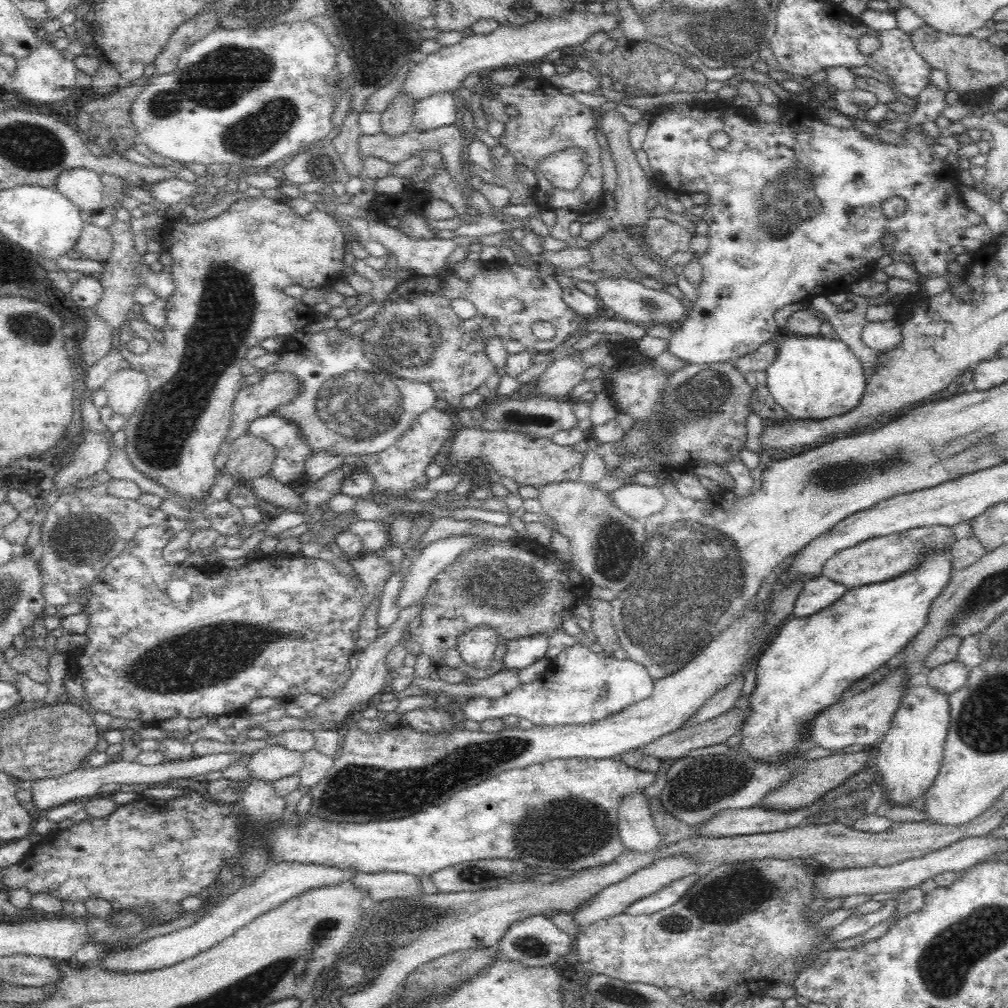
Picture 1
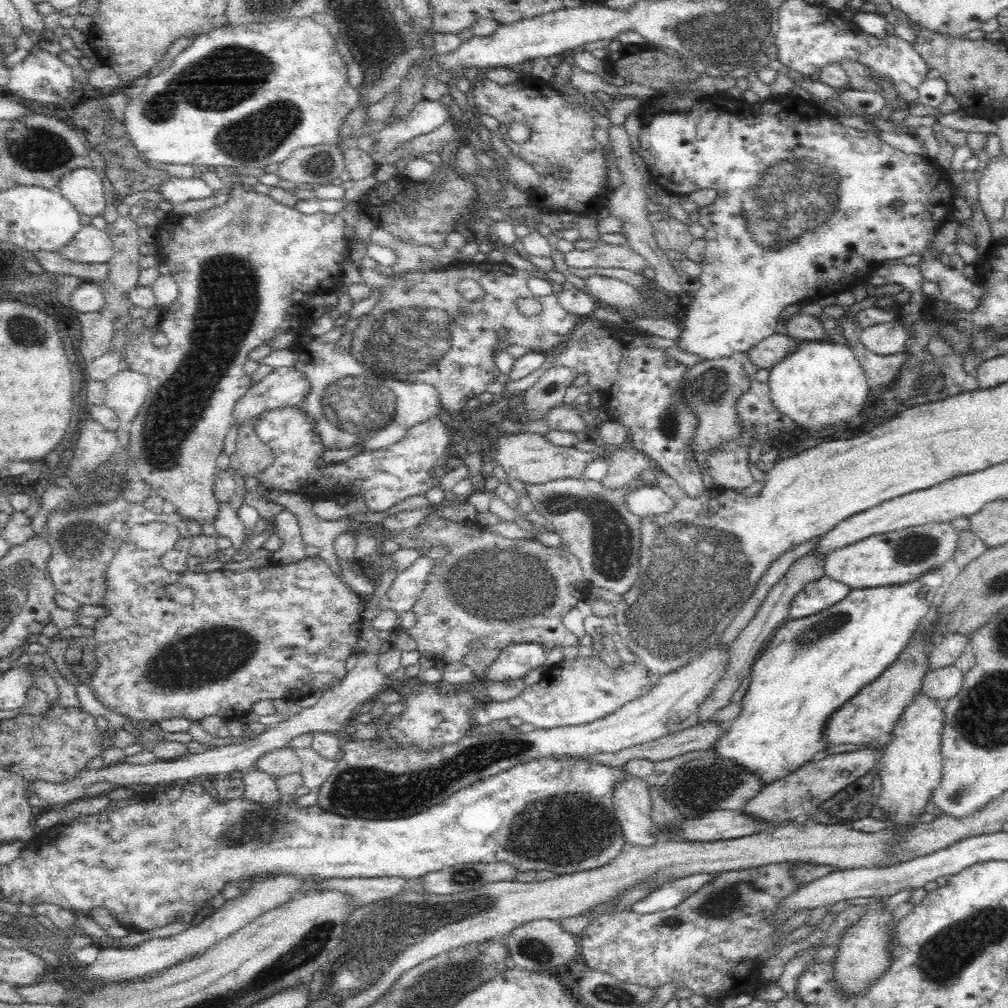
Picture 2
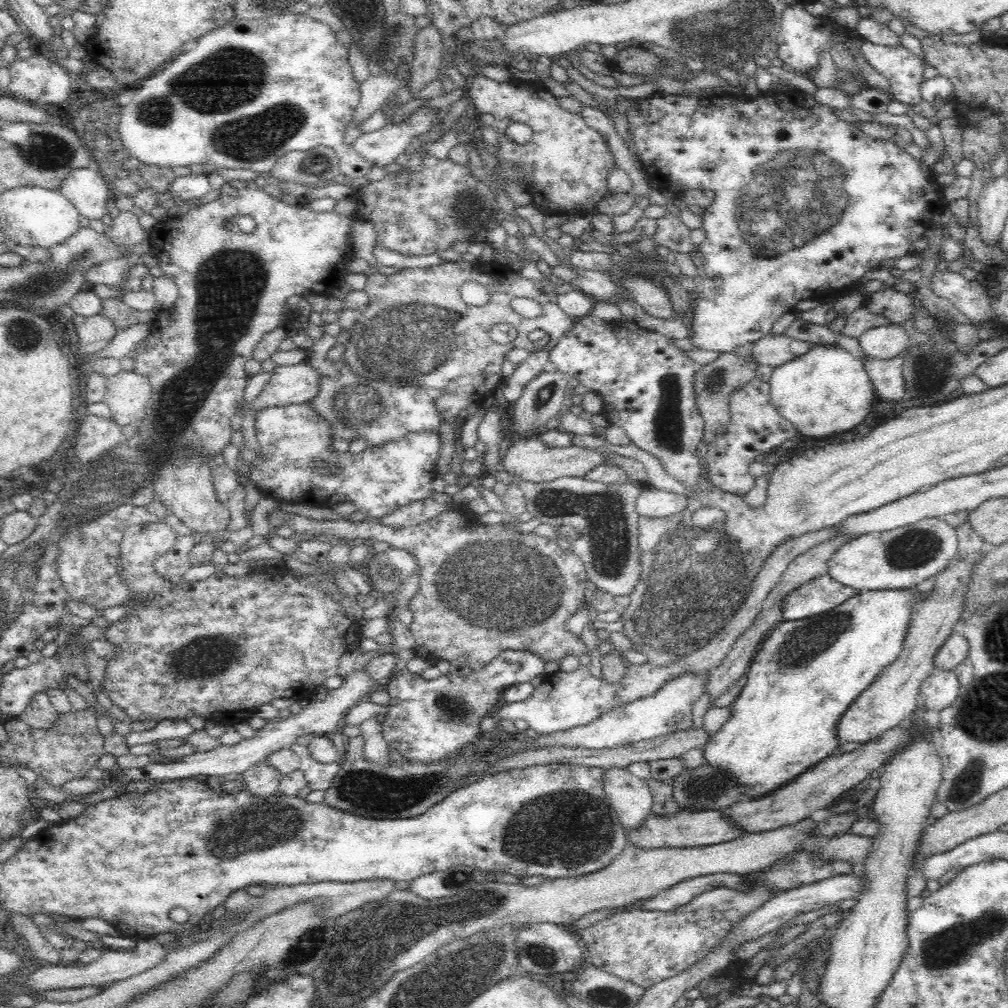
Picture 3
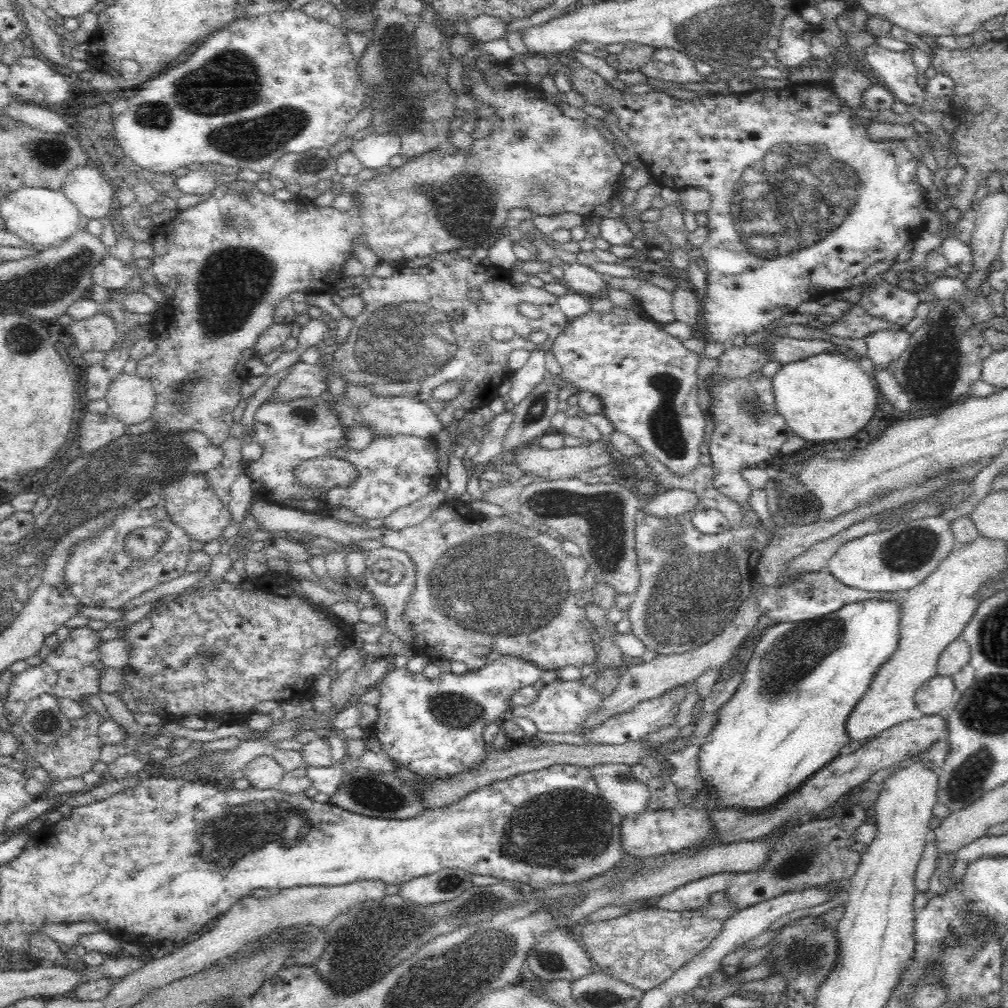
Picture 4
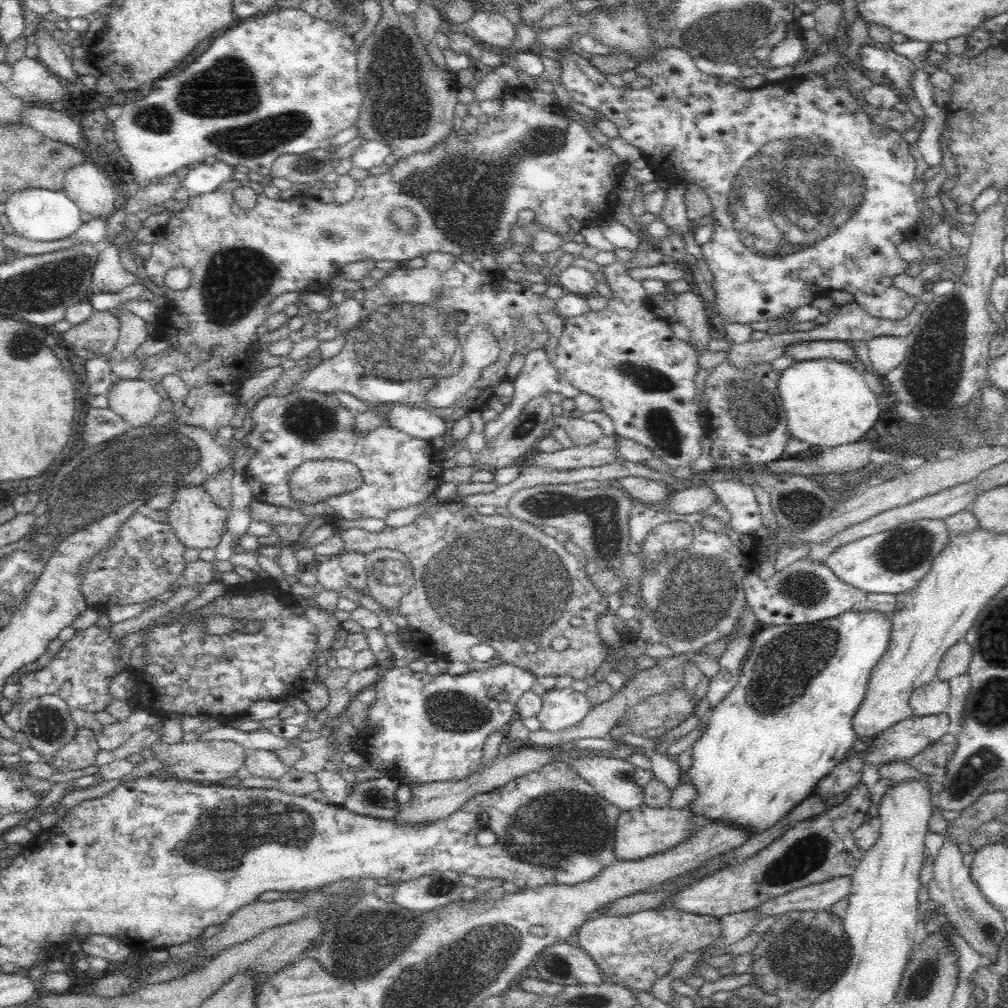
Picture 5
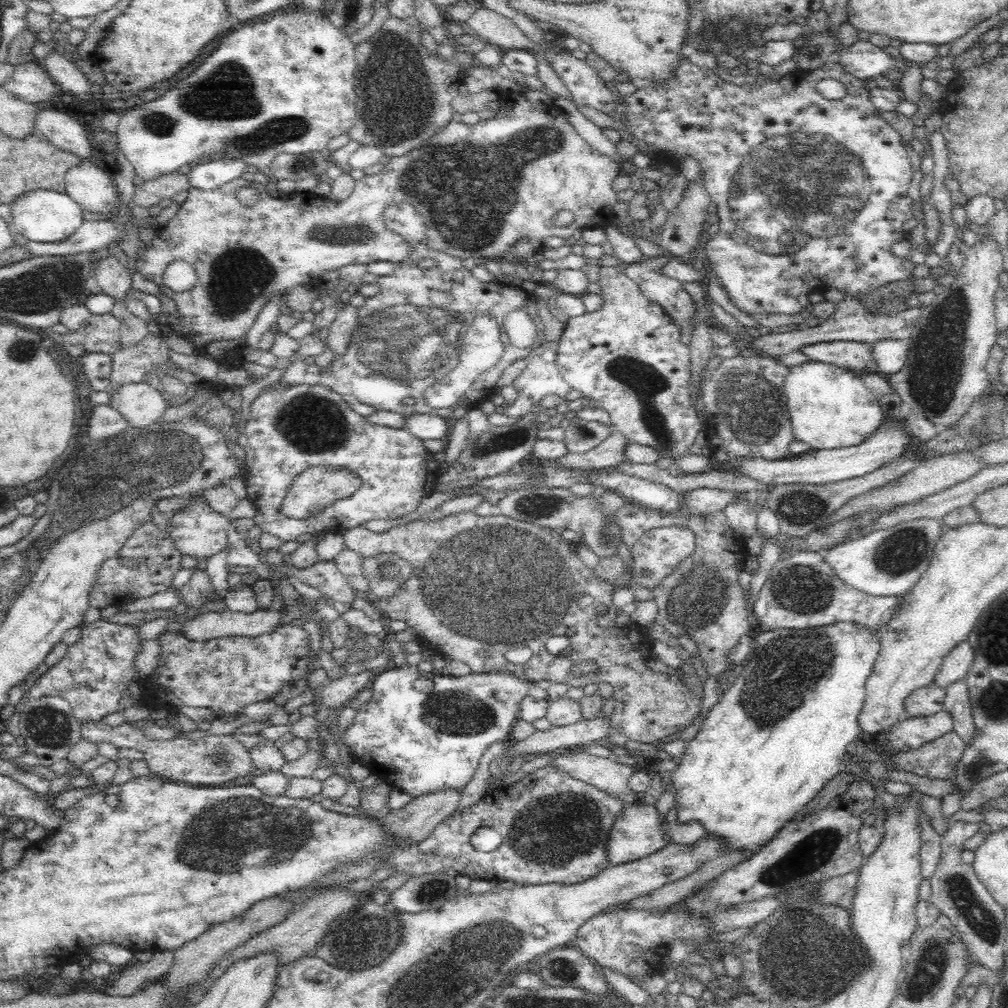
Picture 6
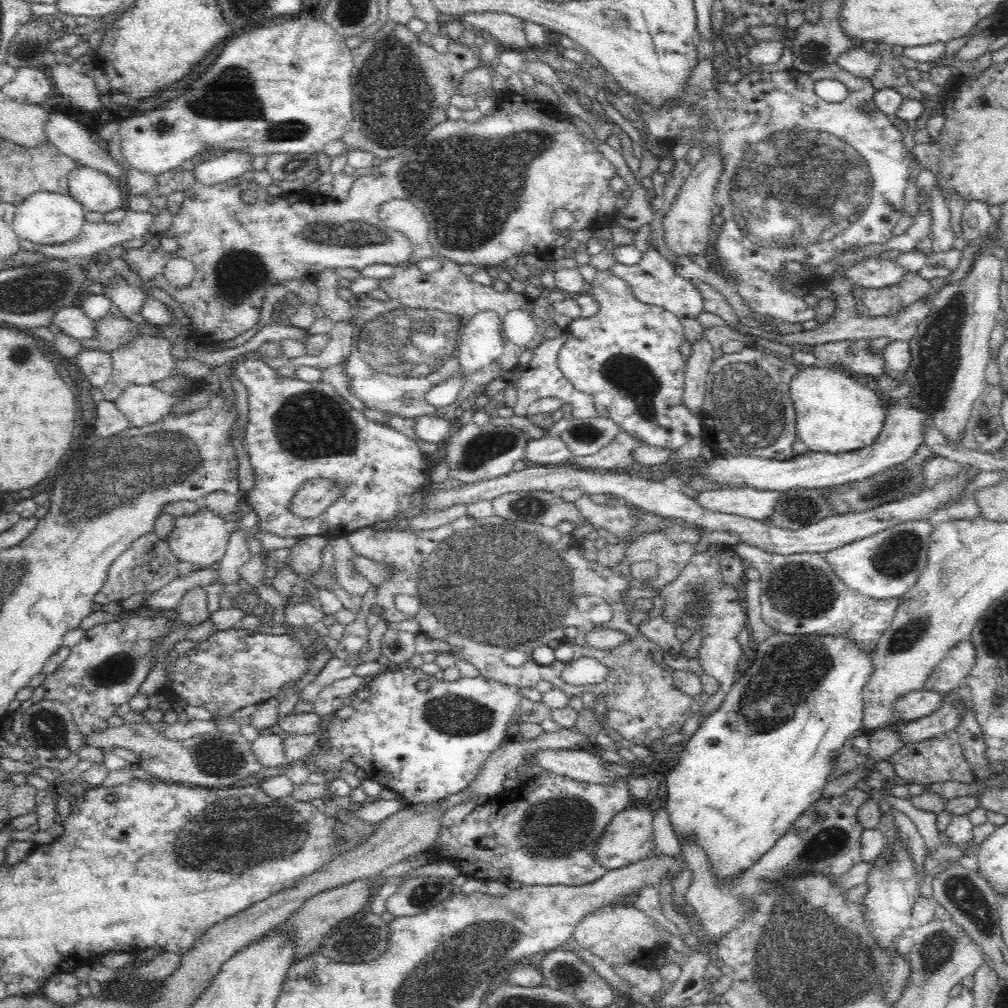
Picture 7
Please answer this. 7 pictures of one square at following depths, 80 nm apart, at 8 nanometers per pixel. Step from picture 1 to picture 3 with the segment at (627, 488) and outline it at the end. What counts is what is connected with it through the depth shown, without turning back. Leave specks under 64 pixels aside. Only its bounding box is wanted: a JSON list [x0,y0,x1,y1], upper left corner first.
[635,485,687,517]

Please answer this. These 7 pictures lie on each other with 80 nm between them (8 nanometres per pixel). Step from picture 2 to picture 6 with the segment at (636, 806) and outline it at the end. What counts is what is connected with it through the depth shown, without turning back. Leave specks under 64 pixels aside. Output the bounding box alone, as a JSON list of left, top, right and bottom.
[551,753,638,806]

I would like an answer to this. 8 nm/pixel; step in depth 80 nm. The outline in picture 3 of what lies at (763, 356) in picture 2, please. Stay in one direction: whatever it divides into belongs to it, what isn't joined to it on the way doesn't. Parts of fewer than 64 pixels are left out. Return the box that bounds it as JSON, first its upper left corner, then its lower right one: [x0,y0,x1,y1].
[750,332,814,367]

